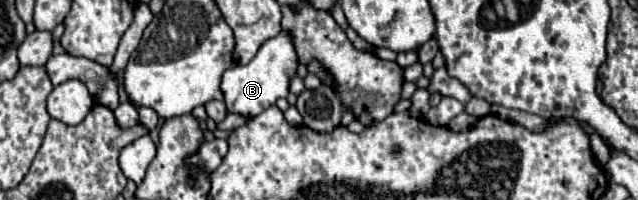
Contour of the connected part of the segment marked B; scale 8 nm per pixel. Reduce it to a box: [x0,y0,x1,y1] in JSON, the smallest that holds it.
[220,30,298,116]

